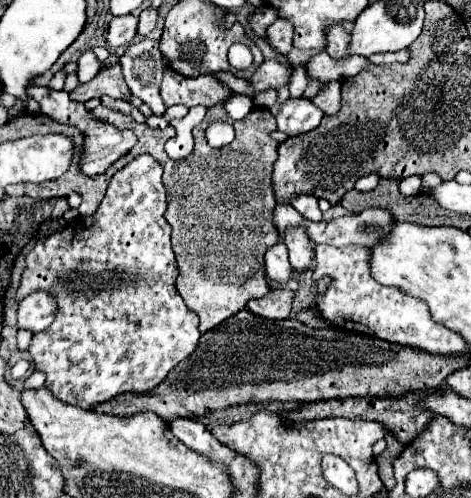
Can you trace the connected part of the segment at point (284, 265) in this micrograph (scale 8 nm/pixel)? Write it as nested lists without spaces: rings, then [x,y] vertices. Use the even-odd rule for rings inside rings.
[[[282,241],[272,245],[272,249],[268,249],[264,253],[264,267],[266,267],[266,275],[272,281],[286,283],[292,277],[292,267],[290,267],[290,261],[288,261],[288,251],[286,251],[286,245]]]

